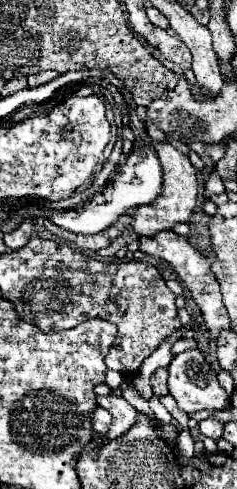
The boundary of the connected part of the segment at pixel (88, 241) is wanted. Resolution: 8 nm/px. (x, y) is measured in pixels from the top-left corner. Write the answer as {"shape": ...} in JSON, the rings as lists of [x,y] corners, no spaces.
{"shape":[[[122,216],[122,220],[120,220],[118,224],[112,224],[110,228],[102,230],[100,234],[82,236],[82,234],[74,234],[74,232],[62,230],[62,228],[58,228],[56,224],[50,224],[50,220],[44,220],[44,226],[46,226],[48,232],[56,234],[58,238],[70,240],[70,242],[74,242],[78,248],[84,248],[84,250],[100,250],[100,248],[106,248],[114,238],[118,238],[122,226],[128,226],[128,224],[130,224],[130,216]]]}

